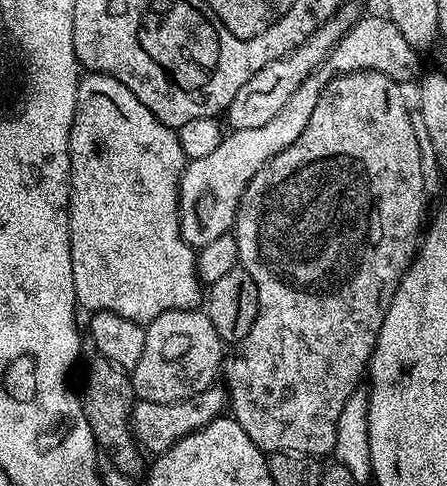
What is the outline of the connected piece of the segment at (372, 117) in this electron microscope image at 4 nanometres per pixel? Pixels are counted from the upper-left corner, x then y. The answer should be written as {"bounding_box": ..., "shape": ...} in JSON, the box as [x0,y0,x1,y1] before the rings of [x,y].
{"bounding_box":[223,69,427,459],"shape":[[[374,69],[343,73],[340,77],[331,78],[325,90],[319,95],[319,103],[315,103],[315,111],[311,114],[311,119],[307,122],[307,127],[304,129],[303,135],[299,135],[299,139],[295,139],[295,143],[291,143],[291,147],[279,151],[279,155],[275,155],[275,159],[268,161],[257,172],[255,179],[251,179],[251,183],[247,183],[247,187],[241,196],[241,202],[237,208],[237,219],[231,232],[237,238],[237,259],[240,268],[245,269],[247,275],[251,275],[251,279],[255,279],[255,287],[259,291],[259,311],[257,312],[255,323],[251,323],[251,331],[247,331],[247,335],[241,341],[236,342],[235,349],[237,349],[237,353],[231,354],[230,357],[228,354],[224,358],[223,385],[227,390],[227,405],[231,410],[231,415],[239,423],[239,427],[243,427],[243,431],[247,431],[247,439],[251,439],[251,443],[255,443],[255,447],[259,447],[262,453],[266,455],[270,453],[298,453],[304,457],[325,459],[325,456],[328,458],[332,454],[335,447],[335,431],[337,430],[339,415],[343,415],[343,407],[347,407],[347,399],[351,399],[351,395],[358,392],[360,385],[357,384],[360,381],[362,384],[363,378],[366,376],[373,348],[379,339],[379,327],[383,327],[383,319],[387,315],[387,307],[391,303],[391,299],[395,295],[395,291],[399,287],[403,275],[409,270],[409,264],[413,262],[418,244],[423,236],[423,222],[426,220],[425,202],[427,202],[427,197],[424,191],[423,170],[420,167],[420,147],[419,141],[415,137],[414,128],[411,125],[411,109],[410,106],[405,106],[405,97],[401,94],[401,89],[402,86],[398,82],[392,81],[386,73],[377,73]]]}

